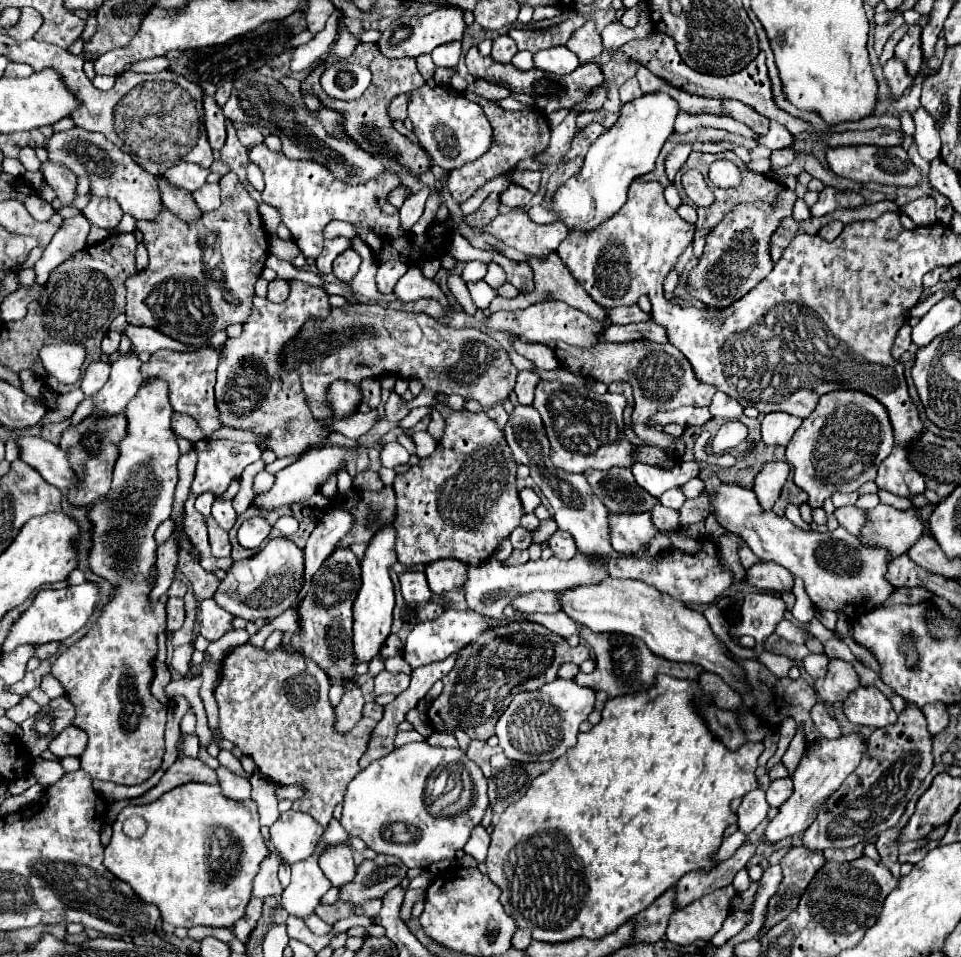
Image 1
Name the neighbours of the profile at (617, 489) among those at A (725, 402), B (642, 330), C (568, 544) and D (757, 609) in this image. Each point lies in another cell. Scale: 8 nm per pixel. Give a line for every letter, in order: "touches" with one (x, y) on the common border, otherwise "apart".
A: apart
B: apart
C: apart
D: apart

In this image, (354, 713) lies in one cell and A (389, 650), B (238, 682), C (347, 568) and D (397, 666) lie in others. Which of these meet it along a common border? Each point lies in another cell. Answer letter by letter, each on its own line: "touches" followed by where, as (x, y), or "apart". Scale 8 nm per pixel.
A: apart
B: touches (344, 730)
C: touches (344, 678)
D: apart

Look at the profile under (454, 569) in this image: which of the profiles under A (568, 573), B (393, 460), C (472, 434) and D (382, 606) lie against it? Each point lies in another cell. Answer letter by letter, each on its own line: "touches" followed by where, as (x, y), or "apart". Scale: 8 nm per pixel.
A: touches (466, 576)
B: apart
C: touches (448, 557)
D: apart

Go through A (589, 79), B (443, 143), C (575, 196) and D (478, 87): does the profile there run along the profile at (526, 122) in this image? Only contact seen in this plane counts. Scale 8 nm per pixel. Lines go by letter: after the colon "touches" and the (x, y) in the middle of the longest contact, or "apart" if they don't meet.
A: touches (541, 109)
B: touches (490, 127)
C: apart
D: touches (480, 95)

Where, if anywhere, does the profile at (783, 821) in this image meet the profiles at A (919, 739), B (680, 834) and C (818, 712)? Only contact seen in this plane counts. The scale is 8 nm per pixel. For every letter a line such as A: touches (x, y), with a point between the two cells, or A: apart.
A: touches (840, 786)
B: apart
C: touches (831, 739)

